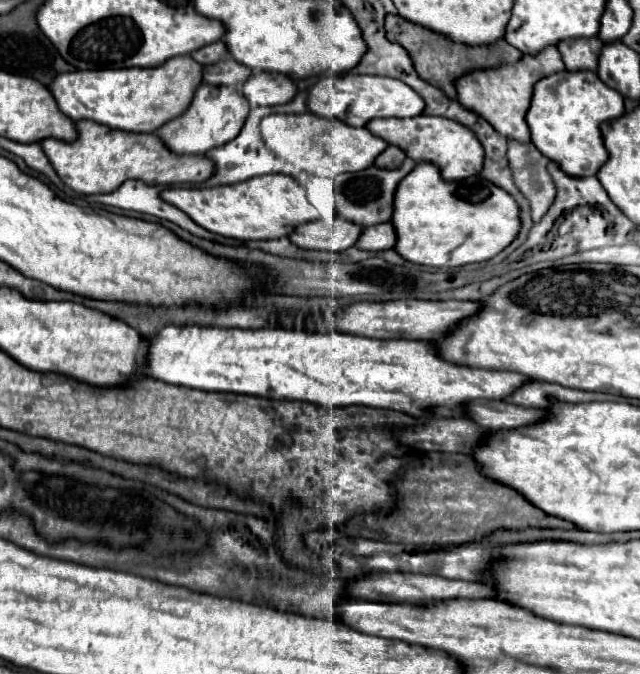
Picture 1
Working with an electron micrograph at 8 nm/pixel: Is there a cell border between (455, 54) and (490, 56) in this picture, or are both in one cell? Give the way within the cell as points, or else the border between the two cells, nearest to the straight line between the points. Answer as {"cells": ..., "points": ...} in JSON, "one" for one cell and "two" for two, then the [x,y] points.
{"cells":"one","points":[[473,56]]}

